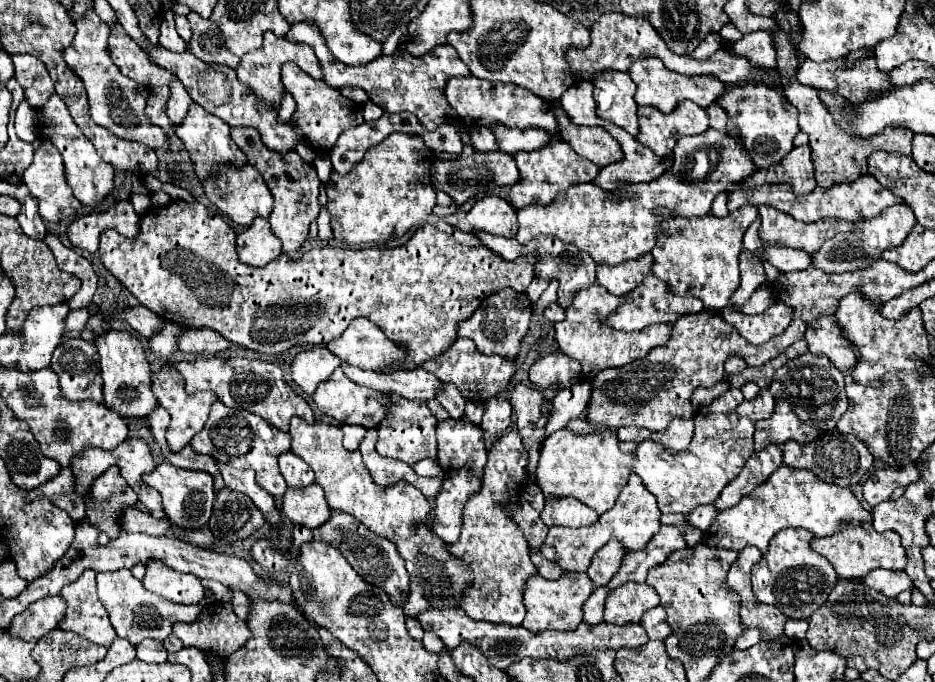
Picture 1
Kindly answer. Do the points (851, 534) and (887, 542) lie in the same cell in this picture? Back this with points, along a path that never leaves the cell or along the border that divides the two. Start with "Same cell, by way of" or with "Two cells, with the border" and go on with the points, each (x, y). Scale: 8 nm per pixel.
Same cell, by way of (878, 541)

